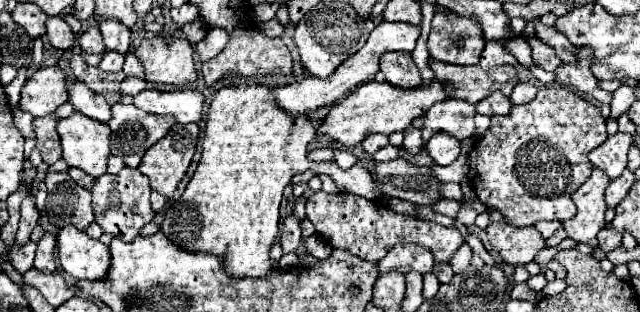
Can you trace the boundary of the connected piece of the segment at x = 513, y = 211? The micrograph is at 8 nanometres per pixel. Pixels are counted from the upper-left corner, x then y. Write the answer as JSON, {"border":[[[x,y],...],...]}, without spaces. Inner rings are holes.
{"border":[[[562,86],[542,88],[532,102],[512,106],[508,116],[492,116],[488,132],[470,152],[468,178],[478,200],[502,212],[514,226],[532,226],[538,220],[564,222],[576,214],[572,192],[592,174],[588,152],[606,138],[606,118],[598,106]]]}

